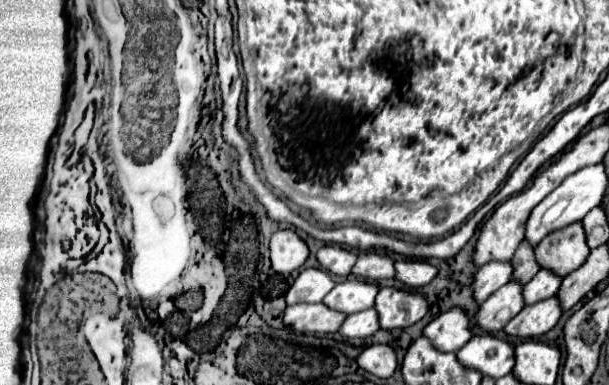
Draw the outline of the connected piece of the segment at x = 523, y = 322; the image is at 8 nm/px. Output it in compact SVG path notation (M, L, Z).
M551 296L549 300L531 304L529 308L523 308L507 326L505 332L509 336L523 336L523 338L535 338L545 332L549 332L557 320L561 318L563 308L557 296Z

